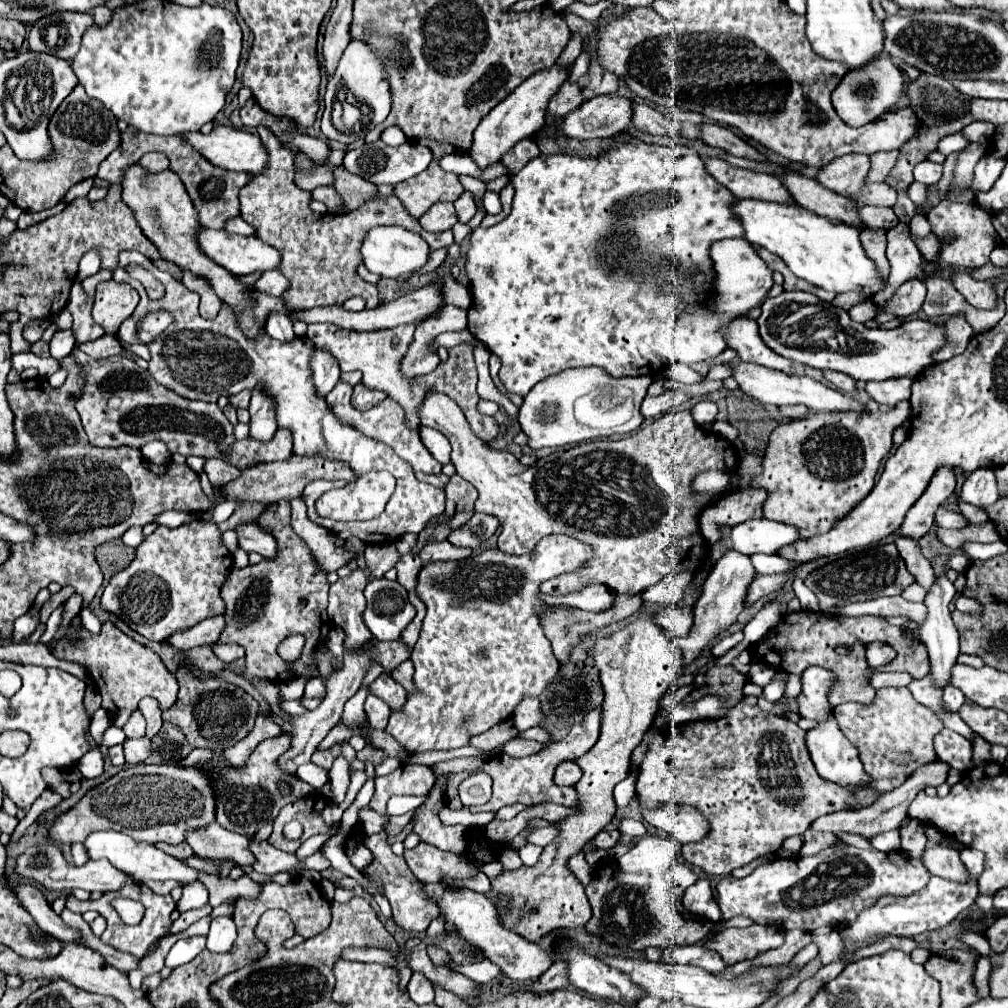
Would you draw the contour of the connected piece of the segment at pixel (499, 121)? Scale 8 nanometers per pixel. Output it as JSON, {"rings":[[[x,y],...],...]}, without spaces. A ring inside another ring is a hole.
{"rings":[[[550,68],[546,72],[538,72],[534,76],[530,76],[528,80],[524,80],[506,100],[502,100],[496,108],[490,110],[488,116],[482,118],[482,122],[478,124],[476,132],[474,132],[474,142],[472,148],[468,150],[468,154],[472,156],[472,160],[478,164],[480,170],[486,170],[492,164],[498,164],[502,160],[502,156],[522,138],[528,138],[532,134],[536,134],[536,130],[542,128],[542,122],[546,122],[544,118],[544,108],[550,100],[550,96],[554,94],[554,90],[558,90],[562,86],[562,82],[566,80],[568,70],[564,68]]]}

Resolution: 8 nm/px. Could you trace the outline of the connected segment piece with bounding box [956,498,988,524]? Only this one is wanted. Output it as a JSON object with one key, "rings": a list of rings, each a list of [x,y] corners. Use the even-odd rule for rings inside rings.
{"rings":[[[958,498],[958,502],[956,502],[956,506],[960,508],[960,514],[968,518],[970,524],[988,522],[988,516],[986,516],[986,512],[984,512],[982,508],[976,508],[976,506],[970,506],[970,504],[966,504],[966,502],[960,502],[960,498]]]}

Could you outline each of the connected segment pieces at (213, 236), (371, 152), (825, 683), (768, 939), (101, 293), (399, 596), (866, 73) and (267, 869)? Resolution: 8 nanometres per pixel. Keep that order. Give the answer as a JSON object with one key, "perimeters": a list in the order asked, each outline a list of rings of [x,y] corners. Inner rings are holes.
{"perimeters":[[[[200,228],[196,242],[212,262],[232,274],[250,274],[256,270],[266,272],[280,264],[280,254],[256,236],[238,236],[224,230]]],[[[382,140],[374,142],[374,144],[362,144],[360,148],[356,150],[350,150],[342,162],[342,166],[350,172],[350,174],[356,174],[376,186],[380,184],[398,184],[402,180],[408,180],[412,176],[416,176],[418,172],[422,172],[424,168],[428,168],[428,164],[432,162],[432,152],[422,146],[422,144],[414,144],[414,142],[406,142],[398,148],[390,148],[386,146]]],[[[810,666],[802,672],[802,692],[796,696],[798,714],[810,720],[824,720],[832,706],[826,700],[826,692],[834,680],[834,674],[820,666]]],[[[748,926],[748,928],[726,928],[714,932],[706,940],[706,948],[716,950],[728,966],[740,960],[752,960],[760,952],[780,948],[784,944],[784,932],[772,926]]],[[[114,280],[102,282],[96,288],[96,302],[92,308],[92,318],[106,334],[116,334],[120,324],[134,312],[138,304],[138,292],[128,284],[118,284]]],[[[386,578],[372,580],[364,596],[366,610],[362,616],[378,640],[398,640],[416,616],[416,608],[410,604],[408,592],[400,582],[390,582]]],[[[882,54],[882,58],[874,58],[866,70],[848,70],[842,76],[842,82],[832,92],[832,106],[836,114],[846,122],[848,126],[864,126],[878,118],[880,114],[894,108],[906,92],[906,78],[902,70],[892,62],[888,54]]],[[[250,838],[250,850],[256,854],[254,870],[262,874],[276,874],[284,870],[292,870],[296,866],[302,866],[302,862],[296,858],[296,854],[282,852],[268,842],[252,842]]]]}

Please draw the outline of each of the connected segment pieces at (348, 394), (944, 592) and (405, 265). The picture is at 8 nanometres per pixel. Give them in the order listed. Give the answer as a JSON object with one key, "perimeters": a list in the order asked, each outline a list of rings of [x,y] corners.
{"perimeters":[[[[338,382],[336,388],[326,396],[326,402],[330,406],[330,410],[336,414],[338,420],[346,422],[348,426],[354,426],[358,428],[362,434],[370,436],[370,438],[376,438],[378,442],[384,442],[388,444],[402,460],[410,462],[410,466],[416,470],[416,472],[424,472],[424,474],[440,474],[440,468],[442,464],[426,450],[426,446],[422,444],[420,440],[420,432],[416,428],[410,428],[406,424],[406,414],[402,410],[402,406],[398,406],[398,402],[394,402],[392,398],[386,398],[382,400],[378,406],[370,408],[370,410],[356,410],[350,402],[352,398],[352,386],[344,384],[344,382]]],[[[942,574],[942,576],[938,576],[936,584],[928,590],[928,594],[924,598],[924,604],[928,606],[928,618],[926,618],[924,626],[920,626],[920,640],[928,648],[930,666],[932,666],[930,672],[934,676],[934,682],[938,688],[944,688],[946,684],[950,684],[950,668],[954,666],[956,656],[960,652],[958,650],[958,630],[954,628],[954,622],[952,622],[950,610],[948,610],[948,604],[954,598],[954,594],[956,594],[954,584],[946,578],[946,574]]],[[[378,226],[372,228],[362,244],[362,256],[364,256],[364,266],[374,272],[380,274],[384,278],[398,278],[404,274],[410,274],[414,270],[420,270],[422,266],[426,266],[428,258],[430,258],[430,246],[426,244],[426,240],[406,228],[400,226]]]]}

